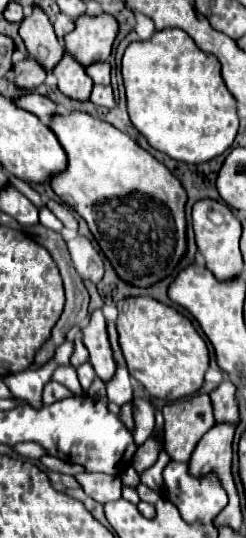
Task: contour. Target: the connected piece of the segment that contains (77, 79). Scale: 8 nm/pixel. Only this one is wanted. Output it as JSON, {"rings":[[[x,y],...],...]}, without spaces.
{"rings":[[[64,53],[62,61],[58,63],[58,67],[52,69],[52,75],[58,79],[58,89],[78,101],[86,101],[90,99],[90,91],[92,91],[92,79],[88,77],[86,69],[72,59],[72,55]]]}

